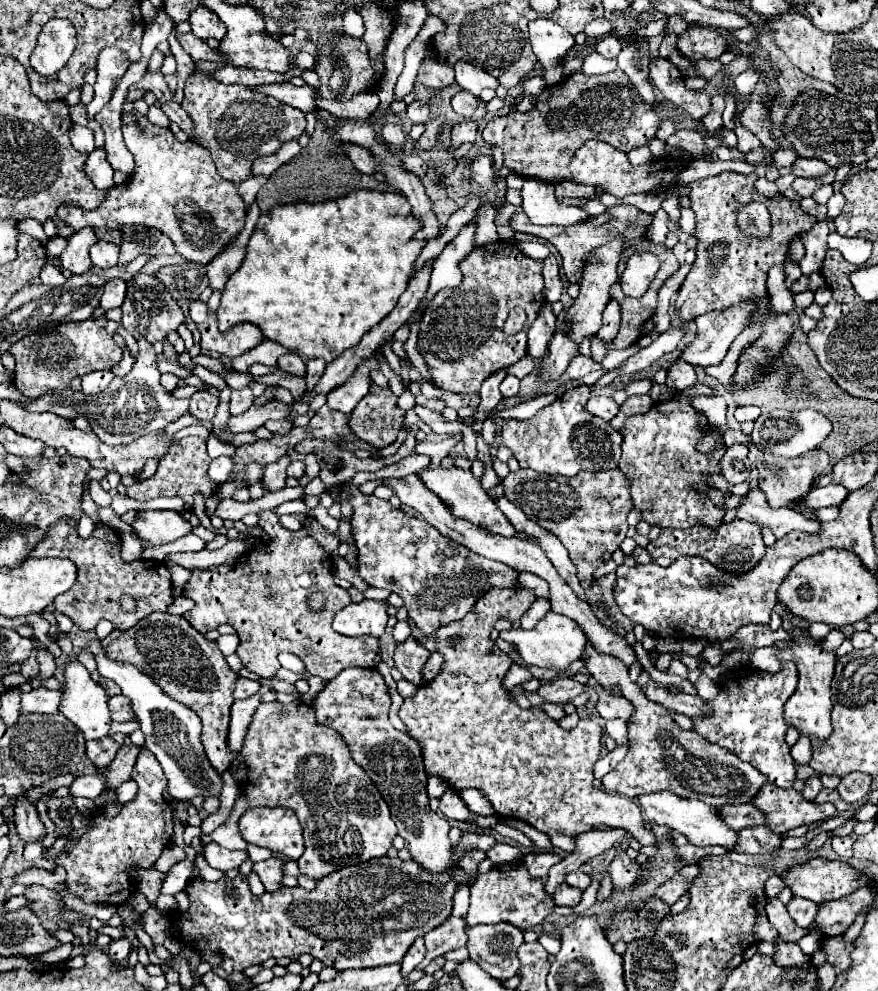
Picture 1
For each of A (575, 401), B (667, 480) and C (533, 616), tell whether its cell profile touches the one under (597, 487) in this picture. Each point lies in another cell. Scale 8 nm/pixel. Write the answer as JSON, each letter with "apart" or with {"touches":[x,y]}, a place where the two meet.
{"A":{"touches":[567,476]},"B":{"touches":[630,485]},"C":"apart"}

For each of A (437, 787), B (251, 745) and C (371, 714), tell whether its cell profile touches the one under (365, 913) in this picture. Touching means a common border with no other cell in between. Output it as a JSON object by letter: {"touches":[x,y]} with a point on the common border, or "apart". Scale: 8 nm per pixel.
{"A":"apart","B":{"touches":[351,865]},"C":{"touches":[436,871]}}

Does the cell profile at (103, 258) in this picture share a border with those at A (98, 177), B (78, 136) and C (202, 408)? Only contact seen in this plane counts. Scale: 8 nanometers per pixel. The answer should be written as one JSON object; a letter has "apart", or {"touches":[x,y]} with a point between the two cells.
{"A":"apart","B":"apart","C":"apart"}

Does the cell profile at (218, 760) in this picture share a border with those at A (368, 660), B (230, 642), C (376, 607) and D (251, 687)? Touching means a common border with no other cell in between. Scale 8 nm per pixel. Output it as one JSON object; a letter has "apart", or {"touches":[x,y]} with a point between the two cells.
{"A":{"touches":[192,626]},"B":{"touches":[219,648]},"C":"apart","D":{"touches":[234,688]}}

